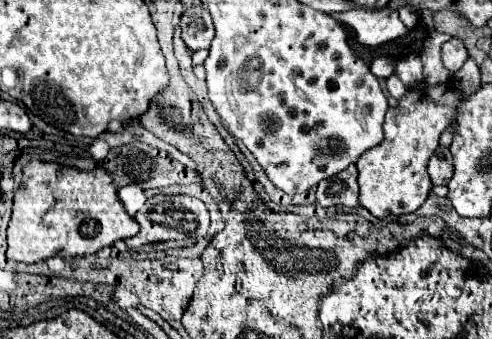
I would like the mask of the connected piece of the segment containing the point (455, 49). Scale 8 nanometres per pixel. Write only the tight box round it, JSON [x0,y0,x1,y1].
[442,38,468,72]

